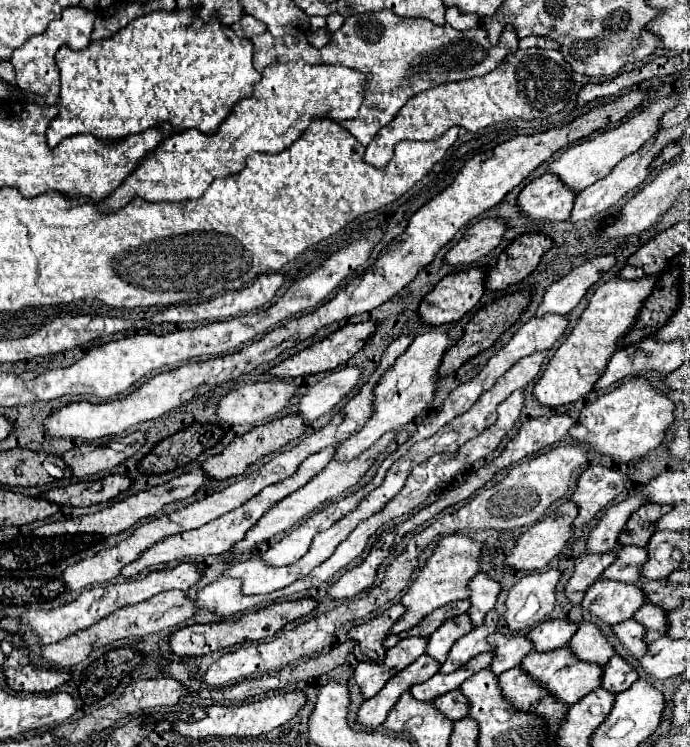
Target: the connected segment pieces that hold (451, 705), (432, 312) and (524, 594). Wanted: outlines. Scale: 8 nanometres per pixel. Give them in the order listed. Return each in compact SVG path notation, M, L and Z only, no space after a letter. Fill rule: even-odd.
M453 690L453 692L447 692L447 694L439 696L439 698L435 698L435 700L433 700L433 706L435 706L443 716L447 716L447 718L453 720L453 722L465 718L465 716L467 716L467 710L469 710L467 700L465 700L465 696L463 696L459 690Z
M471 268L465 272L447 274L421 300L417 308L419 320L429 326L459 320L483 296L483 278L485 268Z
M559 570L533 572L519 578L505 600L505 622L509 632L525 632L547 618L555 606Z

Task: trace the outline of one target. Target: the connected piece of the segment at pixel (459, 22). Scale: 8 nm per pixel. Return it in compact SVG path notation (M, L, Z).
M453 6L453 8L447 8L447 12L445 12L445 20L447 20L447 24L451 24L451 26L457 28L457 30L477 28L479 22L481 22L479 16L475 16L475 14L463 14L463 12L455 10L455 6Z

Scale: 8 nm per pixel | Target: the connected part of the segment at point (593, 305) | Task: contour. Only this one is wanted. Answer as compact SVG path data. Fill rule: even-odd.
M615 278L595 288L593 296L587 300L587 308L579 316L577 324L569 332L569 336L555 350L551 362L547 364L543 376L537 380L533 388L533 396L543 406L563 406L575 402L593 390L595 380L603 374L609 358L617 352L621 338L633 326L641 302L651 294L655 286L655 278L641 280L621 280Z

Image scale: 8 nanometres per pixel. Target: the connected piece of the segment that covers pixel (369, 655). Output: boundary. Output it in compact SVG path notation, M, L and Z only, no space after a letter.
M393 604L391 608L383 610L379 616L367 620L365 624L359 624L359 626L353 626L349 630L349 638L355 644L355 658L357 660L373 660L373 662L383 662L385 658L385 650L381 646L381 642L385 640L387 636L387 630L397 622L397 618L405 612L403 606L399 604Z

